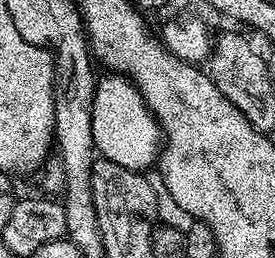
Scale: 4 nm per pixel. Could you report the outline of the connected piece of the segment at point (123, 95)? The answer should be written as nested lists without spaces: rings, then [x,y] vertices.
[[[122,75],[109,76],[111,77],[100,76],[96,80],[91,104],[93,143],[98,156],[113,163],[121,163],[121,167],[147,171],[150,165],[152,168],[156,164],[161,152],[159,122],[152,115],[135,84]]]

